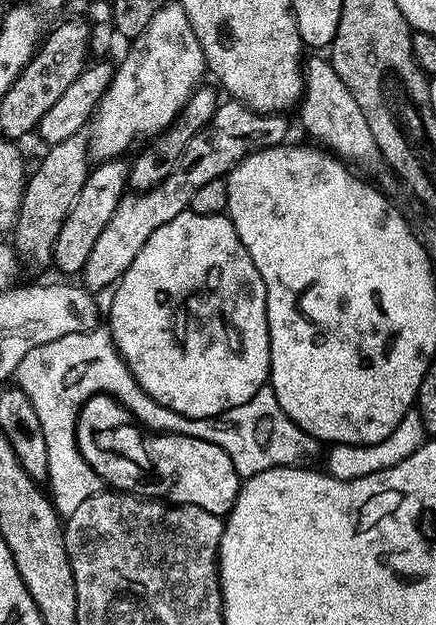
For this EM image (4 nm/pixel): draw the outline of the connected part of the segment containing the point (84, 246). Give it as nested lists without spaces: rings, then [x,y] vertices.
[[[102,160],[97,165],[95,170],[93,167],[87,173],[84,188],[80,188],[80,196],[68,212],[54,245],[53,265],[74,276],[81,275],[88,256],[92,256],[92,248],[96,245],[100,232],[104,232],[104,224],[112,220],[112,212],[116,212],[120,200],[128,190],[128,166],[125,161],[122,163],[122,160]]]

